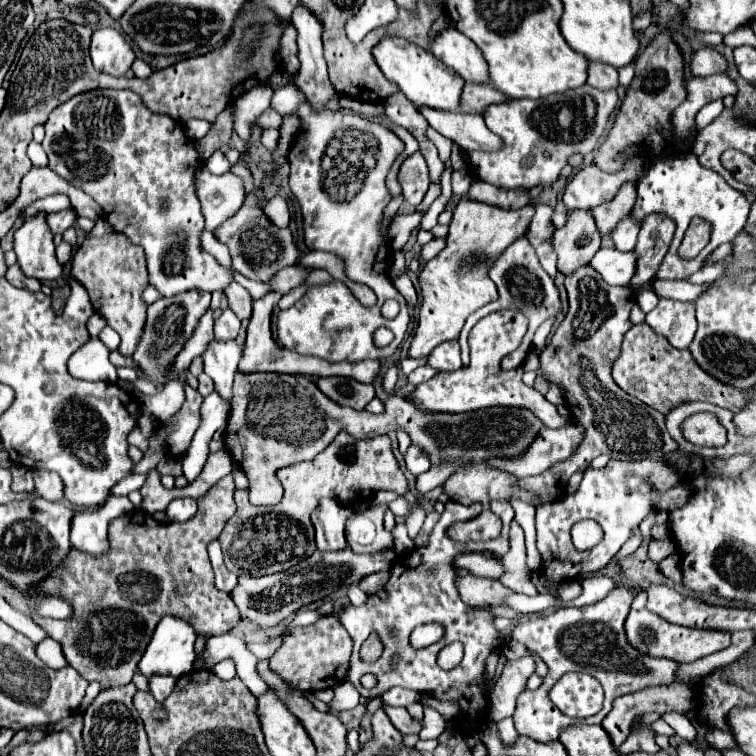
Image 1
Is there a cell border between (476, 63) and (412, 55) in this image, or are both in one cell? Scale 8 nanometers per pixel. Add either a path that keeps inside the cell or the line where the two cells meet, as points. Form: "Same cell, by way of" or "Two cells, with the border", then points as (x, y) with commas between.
Two cells, with the border (427, 47), (438, 60), (441, 60), (452, 70), (455, 70), (467, 83)

